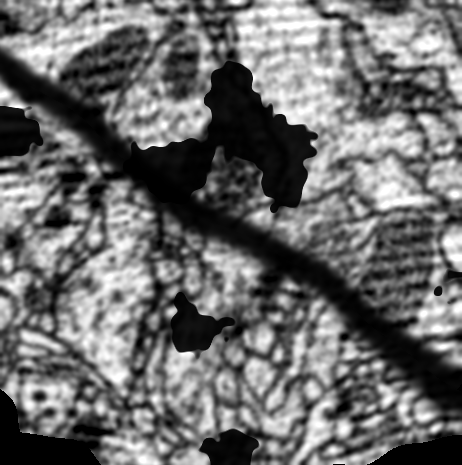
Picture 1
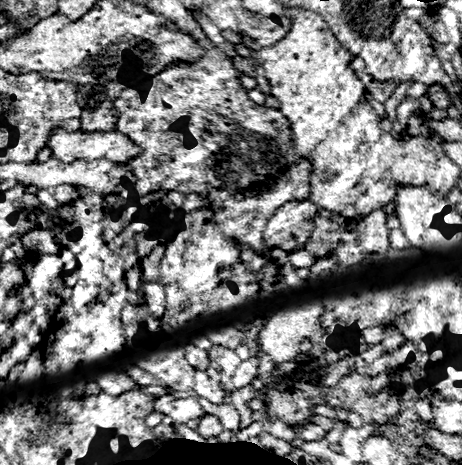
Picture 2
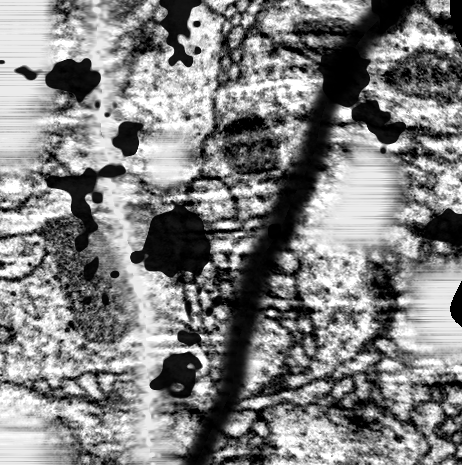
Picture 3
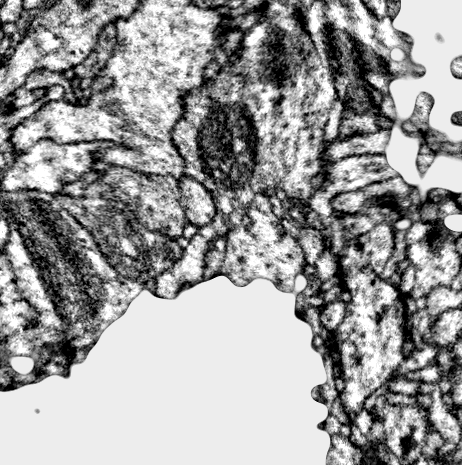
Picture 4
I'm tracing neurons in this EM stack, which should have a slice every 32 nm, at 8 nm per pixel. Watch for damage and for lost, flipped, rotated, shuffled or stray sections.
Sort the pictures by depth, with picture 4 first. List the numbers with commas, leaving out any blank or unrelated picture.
4, 1, 2, 3

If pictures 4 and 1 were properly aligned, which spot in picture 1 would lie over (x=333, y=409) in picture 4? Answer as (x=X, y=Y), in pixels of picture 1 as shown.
(x=142, y=398)

